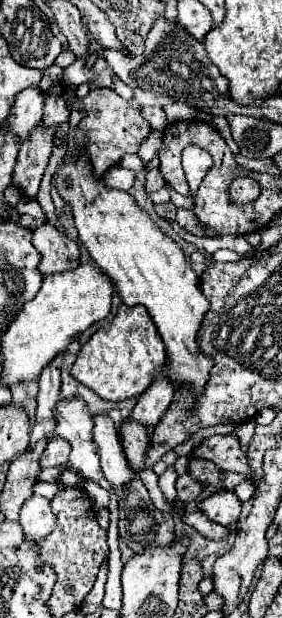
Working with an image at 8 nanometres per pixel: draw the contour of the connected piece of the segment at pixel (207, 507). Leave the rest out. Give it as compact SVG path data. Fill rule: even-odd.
M222 490L222 492L210 494L202 502L198 502L198 510L204 516L208 516L212 522L228 526L228 524L232 524L232 522L236 522L240 518L242 502L236 498L234 492Z

